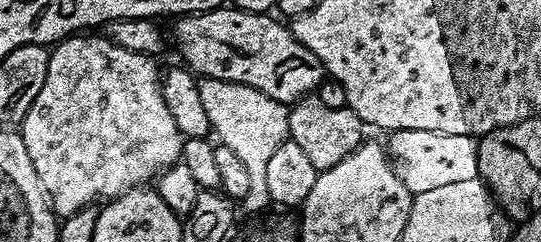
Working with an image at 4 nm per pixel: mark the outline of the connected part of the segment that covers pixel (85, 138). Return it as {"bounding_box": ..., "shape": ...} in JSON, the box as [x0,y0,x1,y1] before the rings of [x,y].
{"bounding_box":[21,34,185,218],"shape":[[[103,34],[68,36],[66,40],[58,41],[50,49],[50,54],[49,74],[45,74],[45,86],[41,86],[41,94],[37,94],[37,98],[33,98],[33,106],[29,106],[29,114],[23,119],[21,125],[21,135],[27,147],[29,158],[33,162],[33,170],[37,170],[39,184],[43,187],[43,191],[47,193],[49,203],[56,217],[66,218],[77,214],[85,207],[94,205],[96,202],[107,202],[116,196],[122,196],[128,188],[146,185],[148,182],[154,181],[160,174],[166,172],[171,165],[180,163],[185,137],[180,132],[177,122],[173,120],[173,114],[169,114],[169,106],[165,106],[161,68],[155,65],[156,61],[152,57],[145,54],[137,54],[133,50],[125,50],[108,40],[106,35]]]}

